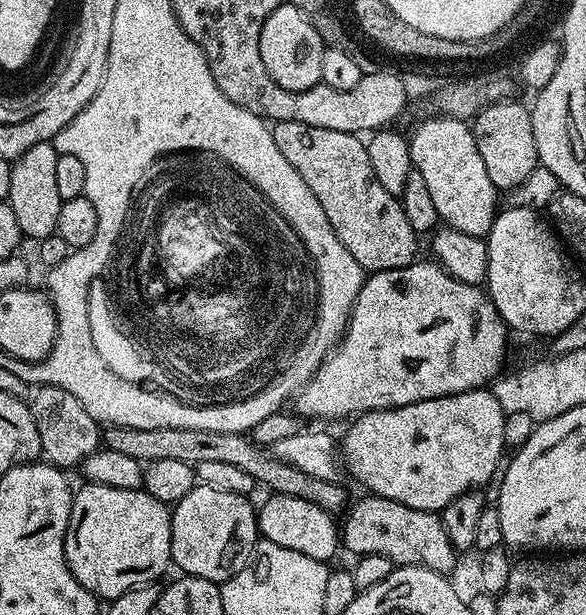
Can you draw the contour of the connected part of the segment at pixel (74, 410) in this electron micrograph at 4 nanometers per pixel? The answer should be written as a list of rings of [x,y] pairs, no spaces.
[[[40,385],[29,401],[33,419],[37,423],[37,435],[41,435],[42,456],[50,464],[58,465],[64,471],[82,466],[83,460],[93,455],[101,445],[101,425],[65,391],[56,385]]]

